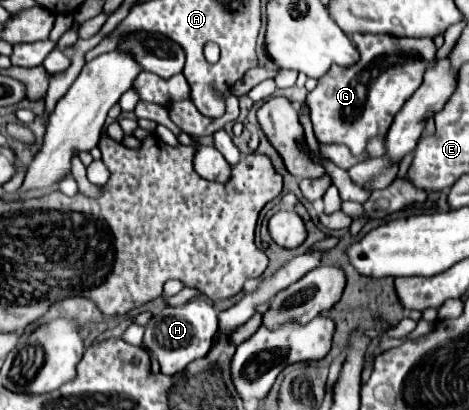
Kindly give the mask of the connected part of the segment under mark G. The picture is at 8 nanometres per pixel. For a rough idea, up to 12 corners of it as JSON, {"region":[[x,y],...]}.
{"region":[[355,32],[307,94],[315,138],[365,154],[435,62],[433,40]]}

